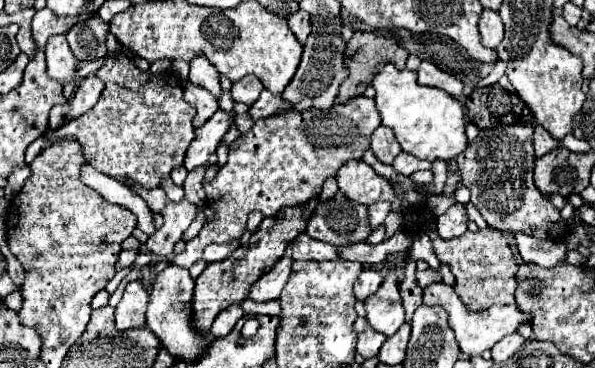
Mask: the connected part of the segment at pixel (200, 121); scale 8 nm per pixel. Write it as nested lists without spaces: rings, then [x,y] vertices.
[[[187,84],[187,86],[185,86],[185,100],[197,110],[197,114],[195,114],[195,118],[193,118],[193,126],[195,126],[195,128],[203,126],[203,124],[217,112],[217,108],[219,108],[217,100],[215,100],[207,90],[197,88],[197,86],[193,86],[193,84]]]

